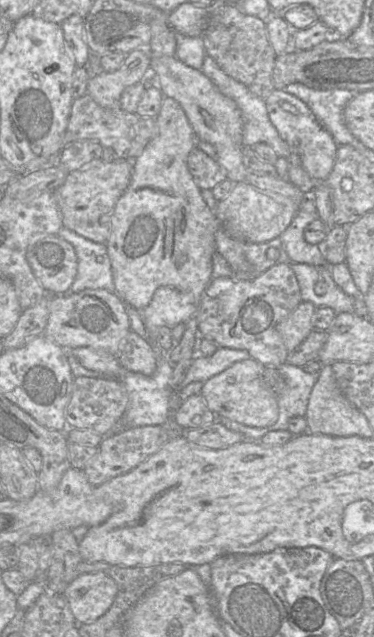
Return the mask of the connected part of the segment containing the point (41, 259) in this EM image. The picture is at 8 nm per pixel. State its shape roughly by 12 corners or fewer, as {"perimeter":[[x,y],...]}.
{"perimeter":[[48,235],[26,256],[48,293],[69,293],[78,269],[69,242]]}

